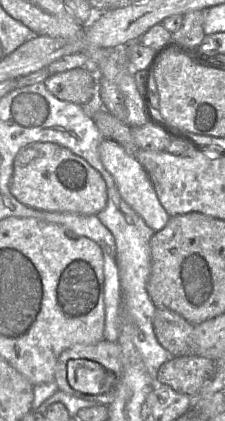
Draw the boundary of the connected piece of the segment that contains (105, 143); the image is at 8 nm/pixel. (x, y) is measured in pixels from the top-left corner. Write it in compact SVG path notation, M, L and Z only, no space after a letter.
M109 139L101 141L98 152L103 166L112 175L121 198L155 232L163 229L171 216L160 203L148 174L137 158L129 154L121 145Z

